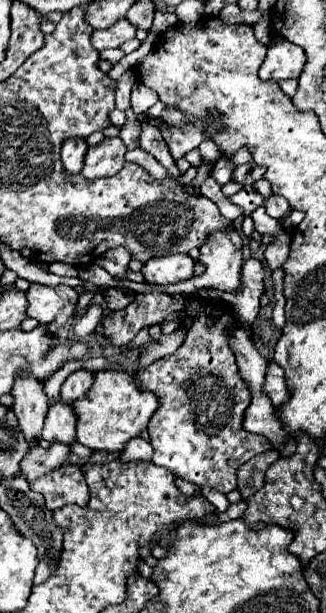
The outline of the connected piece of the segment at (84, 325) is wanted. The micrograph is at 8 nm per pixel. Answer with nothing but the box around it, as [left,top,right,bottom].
[74,305,103,340]

